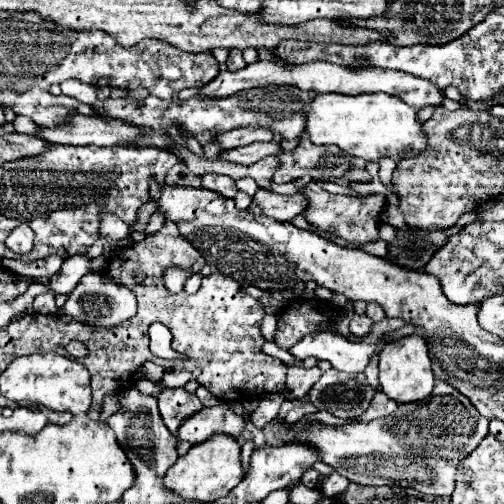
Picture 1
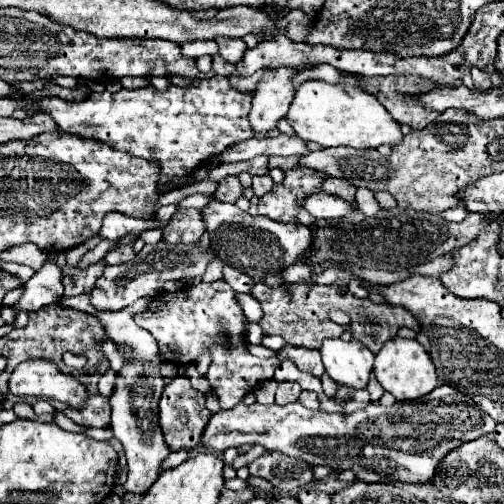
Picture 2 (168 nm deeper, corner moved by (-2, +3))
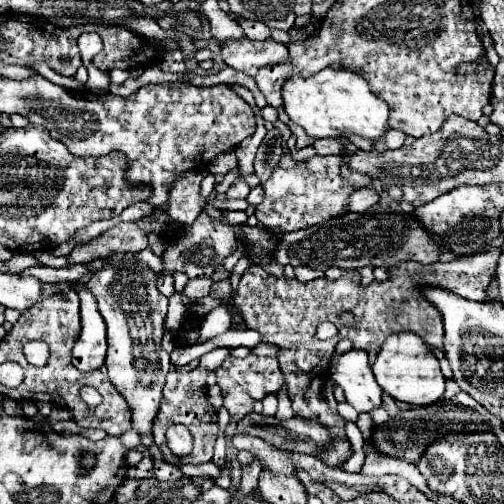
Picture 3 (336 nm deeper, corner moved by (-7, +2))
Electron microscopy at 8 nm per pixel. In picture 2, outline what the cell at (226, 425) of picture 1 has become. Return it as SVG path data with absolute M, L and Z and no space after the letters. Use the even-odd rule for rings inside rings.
M450 385L436 387L430 395L414 401L398 401L392 407L372 403L352 415L312 411L298 401L288 405L244 405L222 409L212 415L202 435L202 445L214 451L226 451L244 443L262 445L268 451L280 451L298 457L310 465L328 465L352 469L360 481L408 481L430 483L434 469L442 457L472 439L482 435L482 425L496 425L472 397L458 393Z

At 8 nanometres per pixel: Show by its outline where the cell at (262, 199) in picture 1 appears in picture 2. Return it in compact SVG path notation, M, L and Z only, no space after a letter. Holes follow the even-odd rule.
M316 193L306 197L306 211L312 213L318 221L322 219L340 219L354 211L354 205L342 197L330 193Z

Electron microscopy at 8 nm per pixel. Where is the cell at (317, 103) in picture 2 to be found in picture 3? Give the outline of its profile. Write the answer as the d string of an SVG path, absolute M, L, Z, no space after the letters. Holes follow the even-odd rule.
M323 68L311 78L289 78L283 86L283 108L311 138L341 138L345 134L355 134L363 140L377 140L389 128L387 102L377 98L363 78L347 70Z

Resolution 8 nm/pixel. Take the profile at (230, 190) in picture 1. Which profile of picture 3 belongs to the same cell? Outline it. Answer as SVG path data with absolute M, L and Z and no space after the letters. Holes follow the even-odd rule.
M237 178L231 186L229 186L229 190L227 190L227 198L247 198L247 194L249 194L249 186L247 186L247 182L243 180L243 178Z

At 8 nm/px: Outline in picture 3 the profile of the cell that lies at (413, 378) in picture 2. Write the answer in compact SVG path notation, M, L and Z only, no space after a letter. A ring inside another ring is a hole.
M411 332L393 334L383 342L381 352L373 362L373 374L377 378L377 384L383 388L383 392L393 396L395 400L403 400L415 406L433 404L441 400L445 392L445 376L441 374L439 360L431 354L427 344L417 334Z

